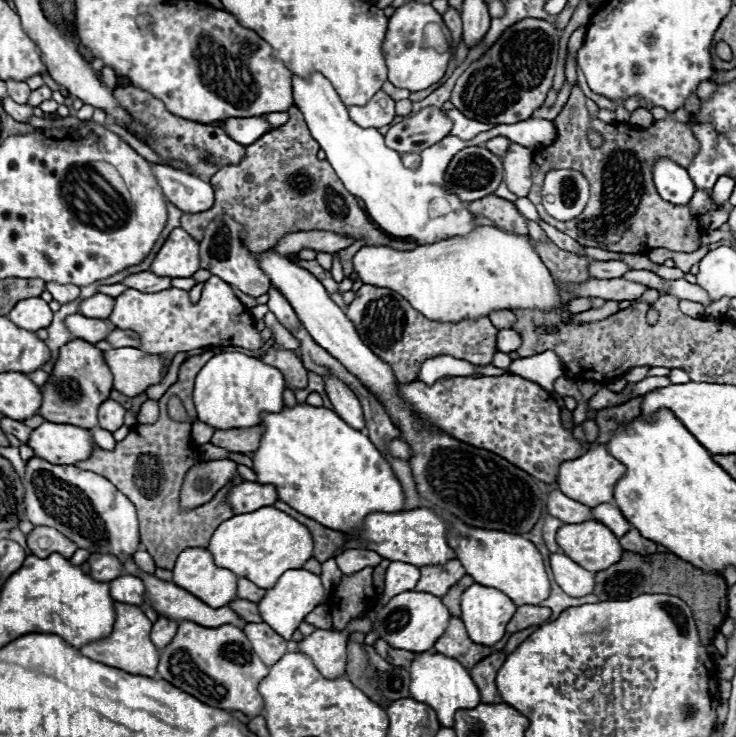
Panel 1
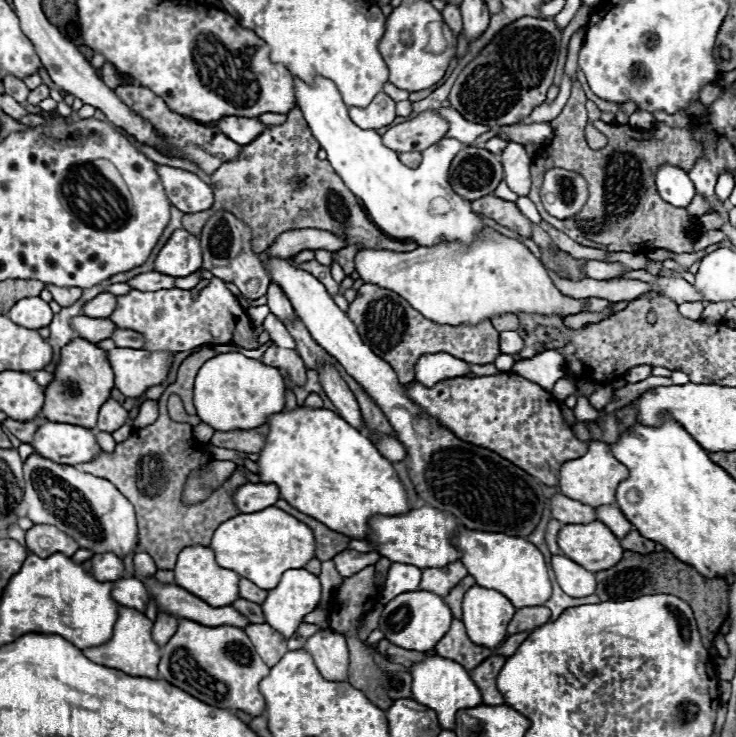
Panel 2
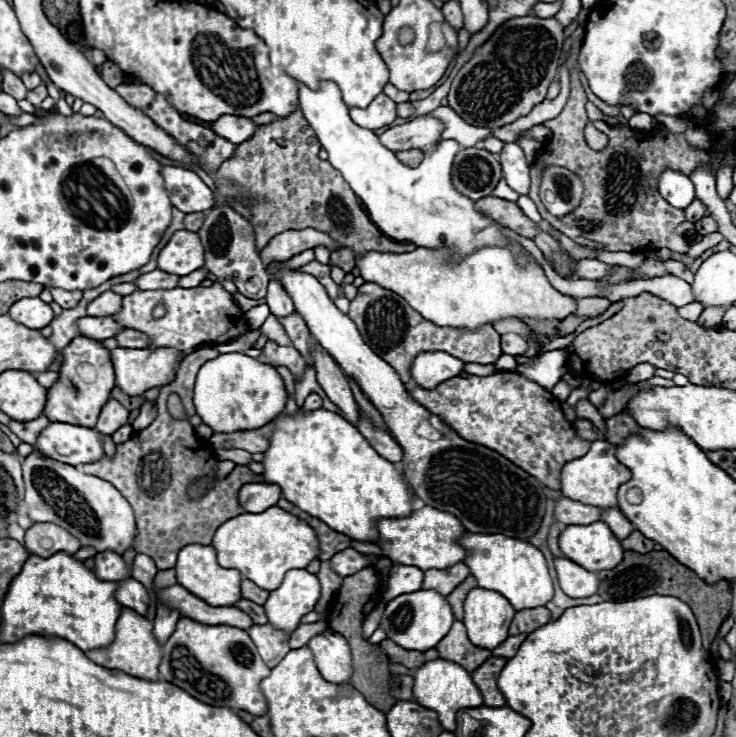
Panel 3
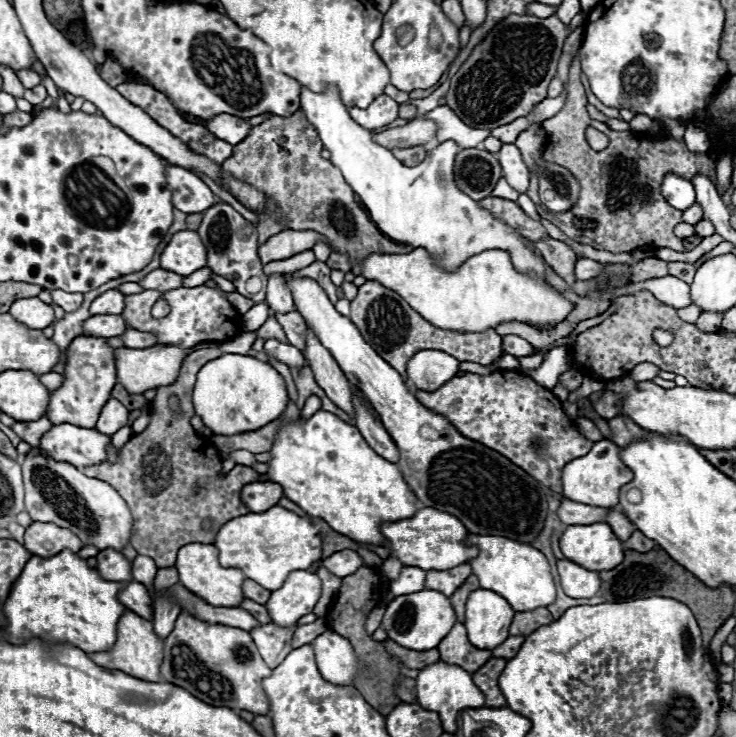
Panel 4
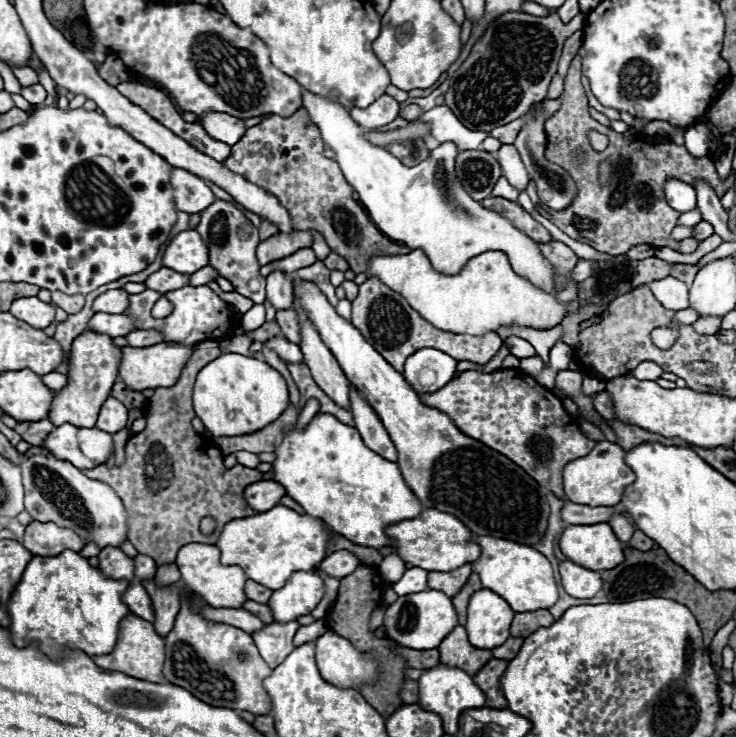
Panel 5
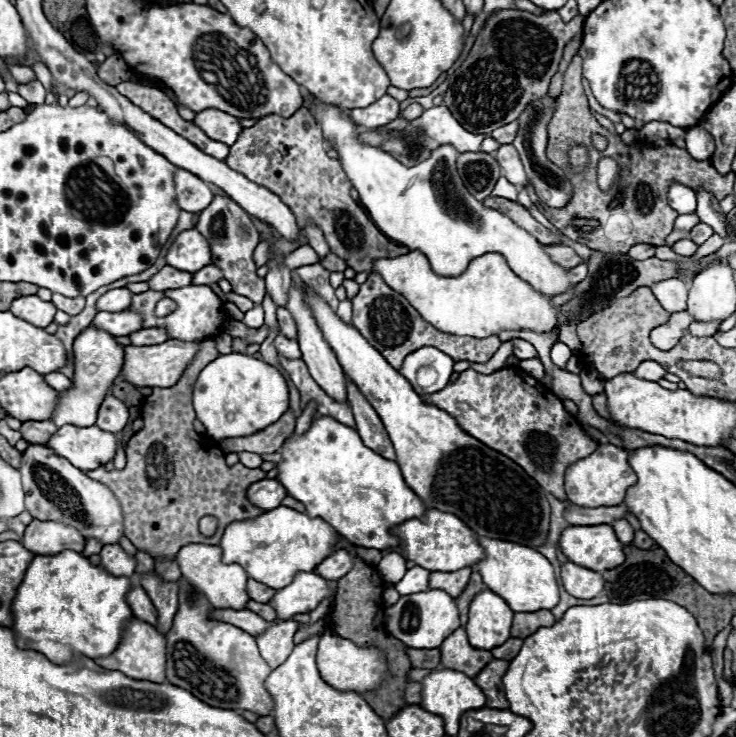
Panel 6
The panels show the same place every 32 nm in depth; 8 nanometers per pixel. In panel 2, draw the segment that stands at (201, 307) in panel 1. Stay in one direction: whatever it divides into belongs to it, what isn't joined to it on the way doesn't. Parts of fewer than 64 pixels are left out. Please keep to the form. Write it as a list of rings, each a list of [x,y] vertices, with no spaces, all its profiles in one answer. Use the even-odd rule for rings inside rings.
[[[212,278],[206,288],[192,298],[192,290],[170,288],[168,292],[140,292],[132,290],[130,294],[120,296],[118,308],[112,314],[112,320],[120,328],[132,328],[144,332],[146,346],[144,350],[194,350],[200,344],[242,344],[244,348],[258,348],[258,340],[252,338],[254,326],[246,310],[238,304],[236,296],[224,286],[220,278]],[[160,312],[160,314],[158,314]]]

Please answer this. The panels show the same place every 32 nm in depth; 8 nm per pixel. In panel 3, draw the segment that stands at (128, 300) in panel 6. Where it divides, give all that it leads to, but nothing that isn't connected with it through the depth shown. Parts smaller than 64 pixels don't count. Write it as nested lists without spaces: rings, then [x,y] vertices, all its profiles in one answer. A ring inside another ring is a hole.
[[[108,290],[88,304],[88,314],[90,316],[112,316],[120,312],[120,308],[122,308],[122,296]]]

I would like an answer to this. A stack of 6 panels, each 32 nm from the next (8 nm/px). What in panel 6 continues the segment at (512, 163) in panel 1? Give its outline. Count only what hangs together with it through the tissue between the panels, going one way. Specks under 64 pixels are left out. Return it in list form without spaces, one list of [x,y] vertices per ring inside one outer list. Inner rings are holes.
[[[504,144],[496,150],[496,160],[500,164],[500,168],[504,170],[504,176],[516,184],[516,186],[523,187],[526,185],[527,178],[523,164],[518,158],[518,152],[512,144]]]

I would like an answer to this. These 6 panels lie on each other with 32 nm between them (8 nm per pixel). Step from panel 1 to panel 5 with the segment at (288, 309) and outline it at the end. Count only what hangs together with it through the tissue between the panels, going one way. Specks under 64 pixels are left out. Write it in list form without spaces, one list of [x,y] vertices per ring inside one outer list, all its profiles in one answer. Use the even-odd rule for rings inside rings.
[[[270,272],[266,276],[266,296],[276,310],[288,310],[292,302],[292,276],[288,272]]]

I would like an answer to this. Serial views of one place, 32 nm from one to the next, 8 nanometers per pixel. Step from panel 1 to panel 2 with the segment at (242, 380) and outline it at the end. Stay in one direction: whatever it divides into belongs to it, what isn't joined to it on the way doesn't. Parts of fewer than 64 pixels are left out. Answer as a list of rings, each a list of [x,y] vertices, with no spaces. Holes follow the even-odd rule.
[[[240,352],[218,354],[208,360],[198,376],[193,389],[193,403],[204,424],[216,432],[232,432],[236,428],[258,428],[270,416],[284,410],[284,378],[274,366],[248,358]]]

